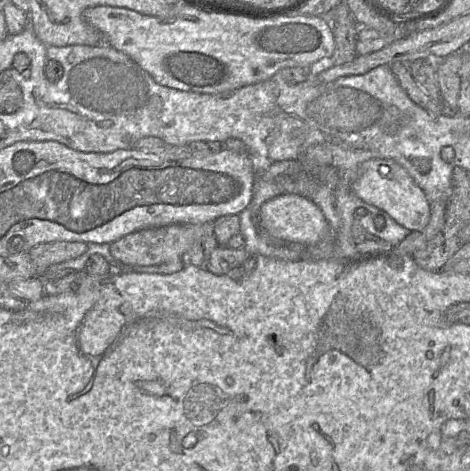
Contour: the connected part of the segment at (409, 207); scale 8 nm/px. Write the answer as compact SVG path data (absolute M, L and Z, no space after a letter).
M374 158L362 163L351 189L359 199L383 210L395 222L410 231L421 231L430 222L430 205L424 191L408 171L392 159Z

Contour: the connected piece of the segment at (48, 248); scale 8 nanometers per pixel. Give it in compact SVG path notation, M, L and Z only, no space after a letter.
M55 241L41 243L28 252L36 269L36 277L47 272L49 267L77 258L87 251L88 243L78 241Z

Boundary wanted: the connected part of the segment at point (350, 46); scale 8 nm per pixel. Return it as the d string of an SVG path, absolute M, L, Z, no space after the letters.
M341 2L326 14L315 15L322 16L328 23L335 39L335 50L329 59L322 59L314 63L311 68L312 75L318 75L321 71L334 65L351 62L356 56L356 41L358 33L358 24L355 22L348 6Z

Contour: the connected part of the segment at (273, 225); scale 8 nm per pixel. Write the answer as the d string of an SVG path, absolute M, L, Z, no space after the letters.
M289 193L277 195L261 205L260 230L274 238L300 244L316 244L330 234L321 209L309 198Z

